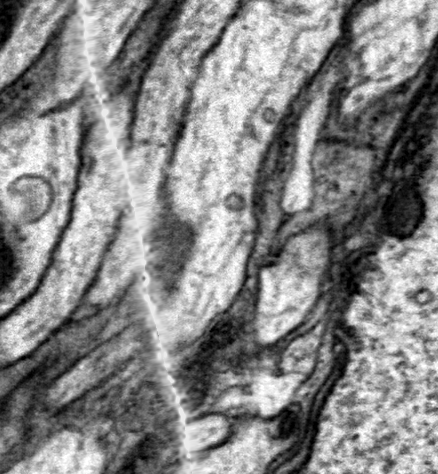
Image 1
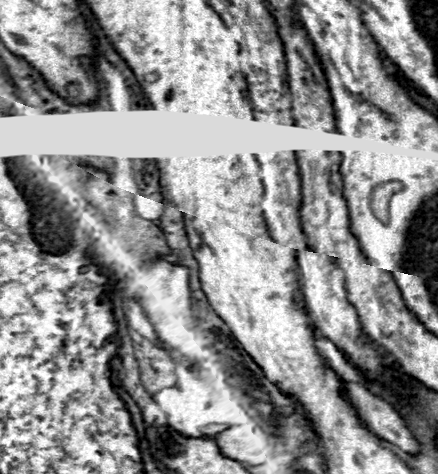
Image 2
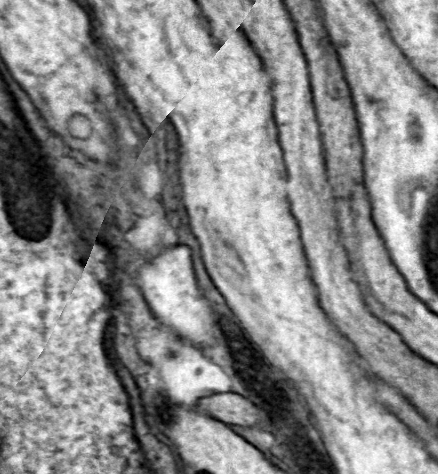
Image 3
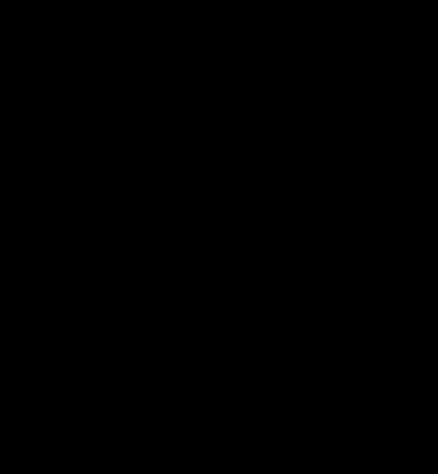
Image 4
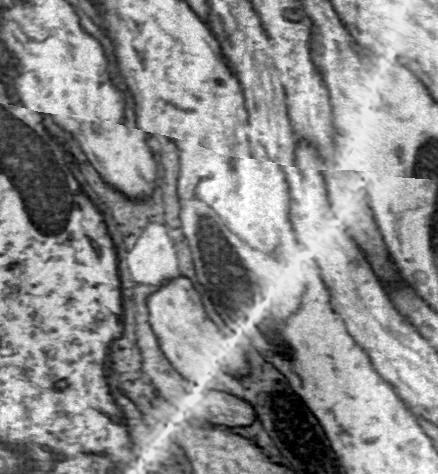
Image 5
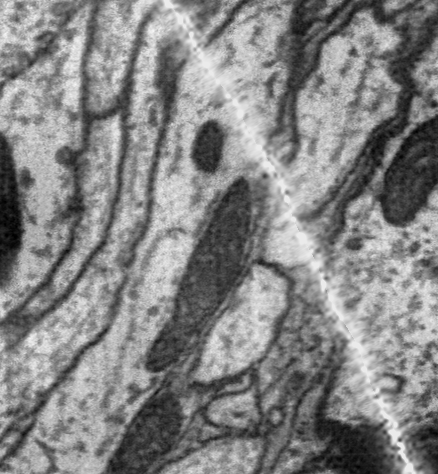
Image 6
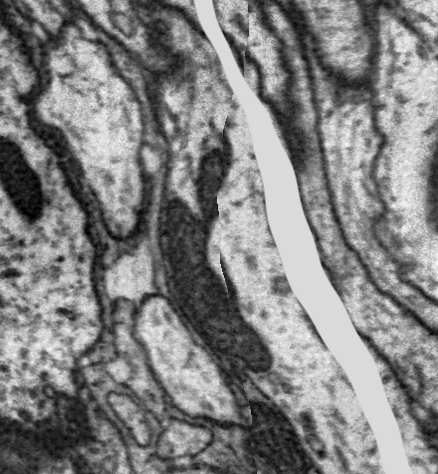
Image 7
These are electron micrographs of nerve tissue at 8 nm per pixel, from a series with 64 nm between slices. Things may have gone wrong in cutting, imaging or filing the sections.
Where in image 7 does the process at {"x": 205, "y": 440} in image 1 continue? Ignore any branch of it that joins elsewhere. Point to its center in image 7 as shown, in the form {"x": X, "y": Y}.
{"x": 182, "y": 439}

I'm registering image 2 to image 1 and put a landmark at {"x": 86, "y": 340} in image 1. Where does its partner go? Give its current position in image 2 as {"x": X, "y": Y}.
{"x": 355, "y": 364}

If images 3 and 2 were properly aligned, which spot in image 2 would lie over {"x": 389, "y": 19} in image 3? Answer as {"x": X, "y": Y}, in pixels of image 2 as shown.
{"x": 366, "y": 11}

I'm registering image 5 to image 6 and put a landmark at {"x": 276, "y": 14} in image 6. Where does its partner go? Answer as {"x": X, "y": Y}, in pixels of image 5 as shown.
{"x": 147, "y": 13}

